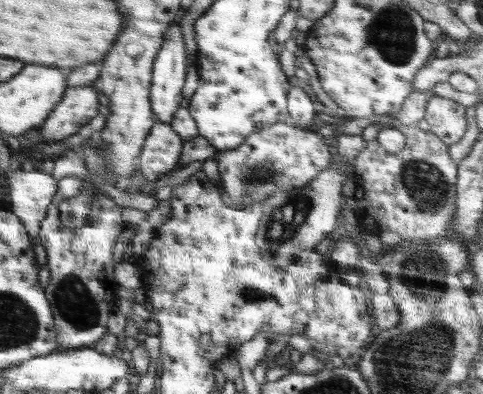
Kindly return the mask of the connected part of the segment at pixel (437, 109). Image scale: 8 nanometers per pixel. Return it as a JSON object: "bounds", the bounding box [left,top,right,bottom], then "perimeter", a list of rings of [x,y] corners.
{"bounds":[423,97,467,147],"perimeter":[[[428,97],[423,119],[428,122],[430,132],[448,147],[460,142],[467,131],[466,108],[448,98]]]}

